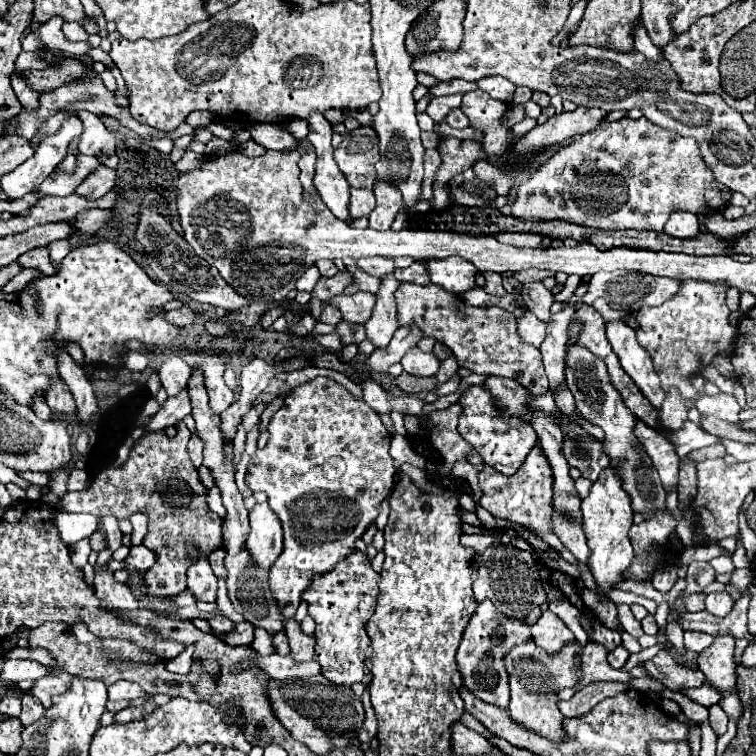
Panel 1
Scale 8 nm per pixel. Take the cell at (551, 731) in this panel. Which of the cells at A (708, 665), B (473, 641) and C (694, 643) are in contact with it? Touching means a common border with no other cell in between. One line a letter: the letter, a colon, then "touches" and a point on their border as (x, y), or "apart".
A: apart
B: touches (507, 671)
C: apart

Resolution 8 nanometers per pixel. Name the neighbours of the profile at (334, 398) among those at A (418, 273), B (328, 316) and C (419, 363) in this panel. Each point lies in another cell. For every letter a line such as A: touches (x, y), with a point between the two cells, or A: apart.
A: apart
B: apart
C: apart

